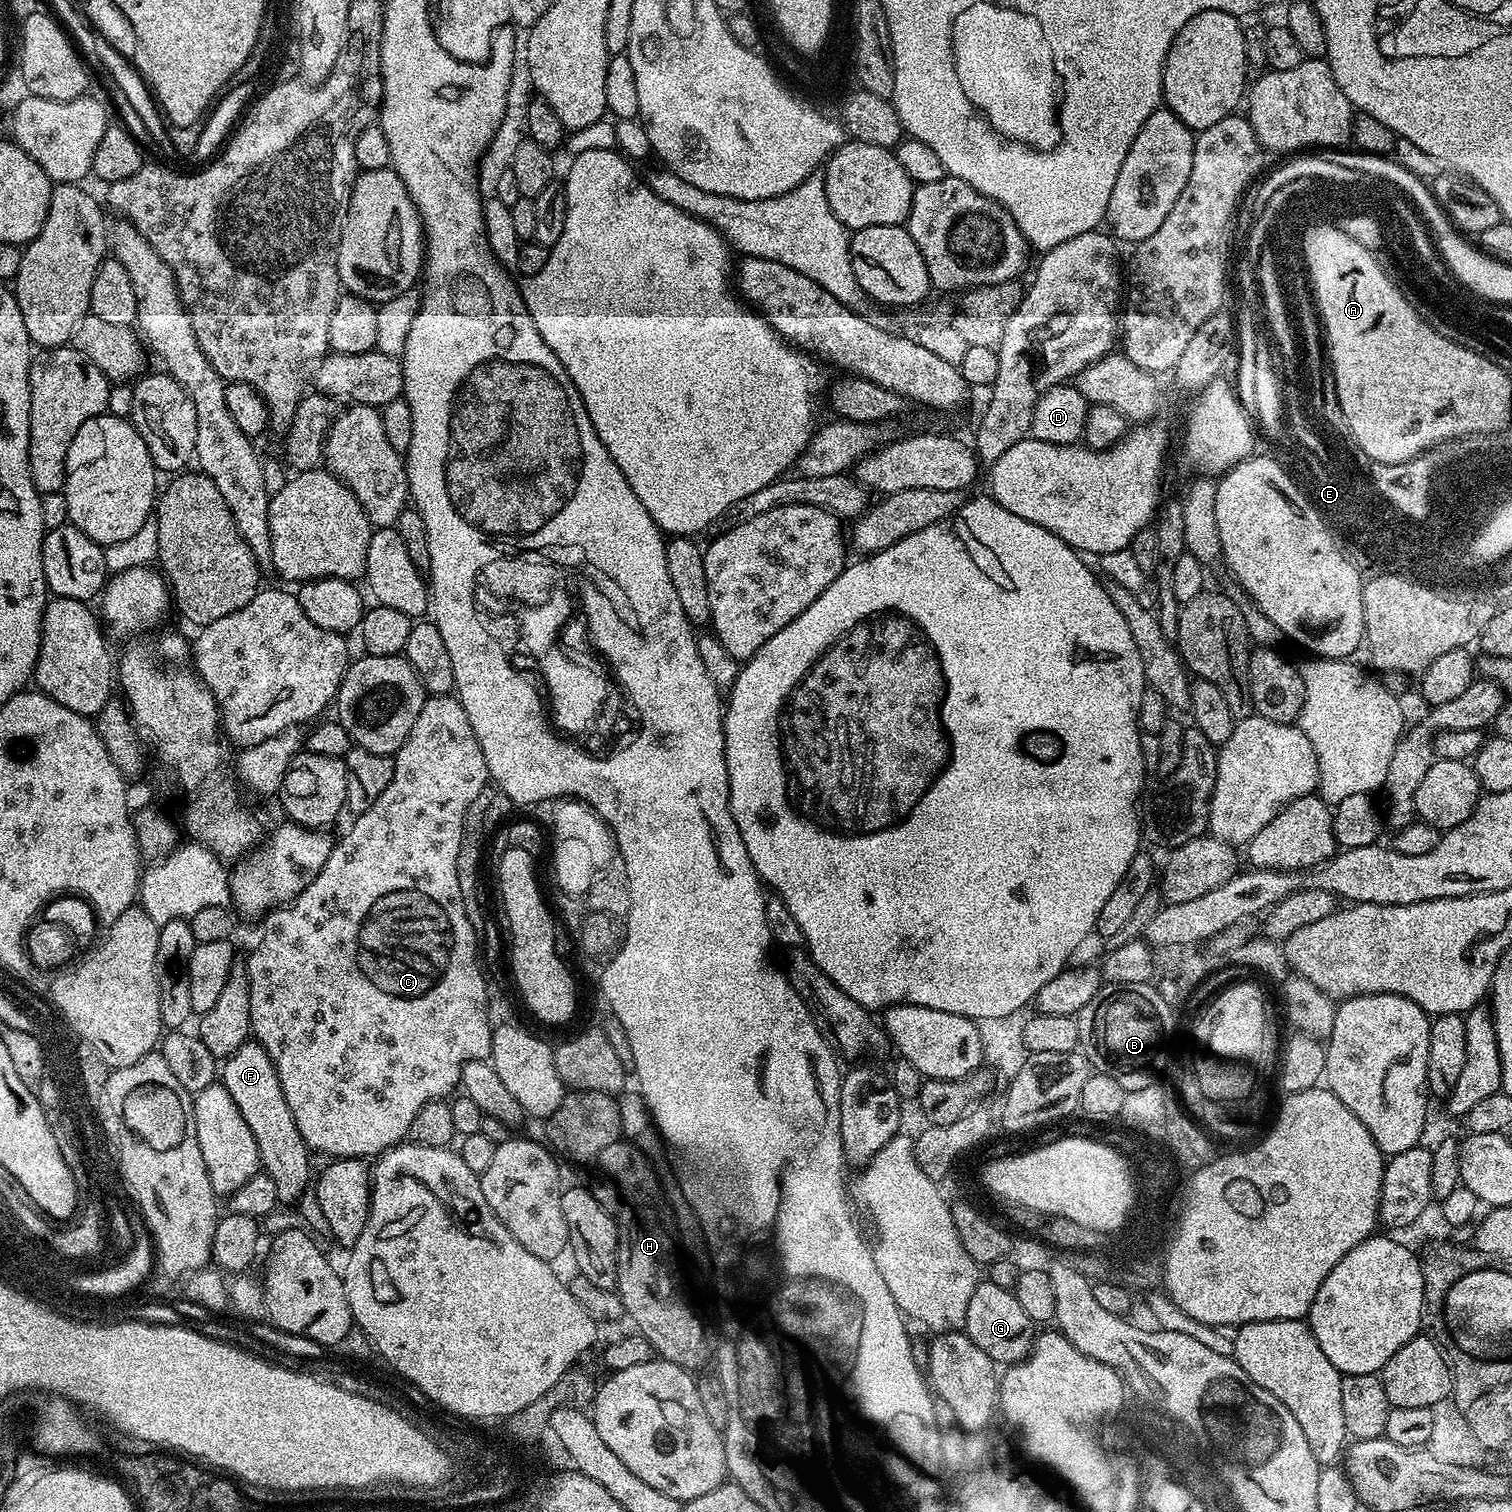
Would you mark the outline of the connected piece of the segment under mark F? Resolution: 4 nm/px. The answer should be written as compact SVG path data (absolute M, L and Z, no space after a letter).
M255 1042L238 1046L238 1050L223 1061L222 1083L234 1098L242 1118L246 1118L246 1126L250 1126L250 1134L254 1134L254 1142L258 1142L260 1167L274 1182L277 1201L284 1206L296 1206L304 1191L307 1188L309 1191L314 1168L312 1172L312 1164L308 1161L310 1149L294 1122L294 1114L290 1114L290 1106L286 1102L286 1094L282 1094L282 1082L278 1082L270 1054Z

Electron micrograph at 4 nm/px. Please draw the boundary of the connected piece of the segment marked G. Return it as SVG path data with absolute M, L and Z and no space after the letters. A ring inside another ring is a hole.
M990 1282L977 1283L974 1294L970 1294L970 1306L966 1306L966 1318L963 1331L978 1346L978 1350L986 1350L990 1359L1000 1366L1011 1366L1020 1363L1032 1350L1034 1343L1034 1322L1018 1306L1015 1291L994 1286Z

